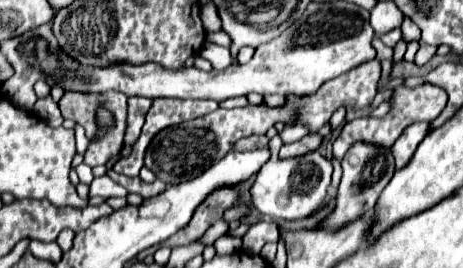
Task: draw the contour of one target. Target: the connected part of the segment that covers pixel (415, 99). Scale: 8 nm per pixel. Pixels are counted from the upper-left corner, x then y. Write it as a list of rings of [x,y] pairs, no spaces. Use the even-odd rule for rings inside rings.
[[[421,84],[417,88],[407,88],[407,86],[397,86],[391,96],[391,110],[383,118],[355,118],[353,122],[347,122],[339,134],[339,138],[333,144],[333,156],[341,160],[349,146],[357,140],[365,140],[371,144],[383,144],[383,146],[393,146],[393,142],[399,138],[399,134],[413,122],[431,122],[441,114],[441,110],[447,104],[447,94],[439,86],[433,84]]]

